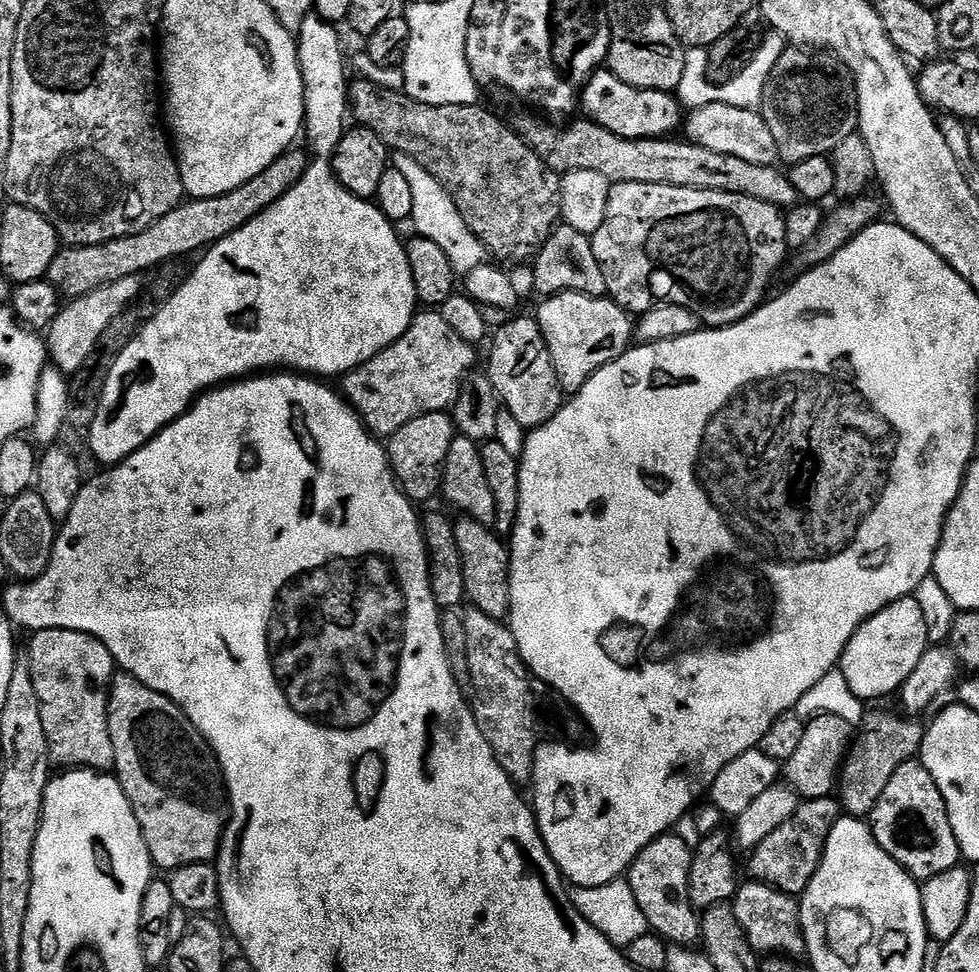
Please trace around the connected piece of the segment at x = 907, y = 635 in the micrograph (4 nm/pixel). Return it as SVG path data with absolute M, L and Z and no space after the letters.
M915 595L904 596L900 600L895 600L892 604L887 604L878 614L863 620L858 626L858 630L850 638L846 650L840 655L838 671L850 682L850 690L862 701L880 700L883 696L899 693L904 687L906 678L914 674L914 666L922 662L922 654L930 647L927 636L926 619L921 607L916 601Z

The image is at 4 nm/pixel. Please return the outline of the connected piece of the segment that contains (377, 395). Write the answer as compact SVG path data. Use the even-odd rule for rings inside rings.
M424 310L413 320L406 334L402 334L402 338L386 346L386 350L370 358L370 362L347 373L342 380L342 392L357 416L363 420L365 428L377 438L387 438L402 430L406 422L422 414L448 412L456 403L464 379L475 369L472 367L476 364L476 352L477 349L473 345L458 338L458 334L454 334L454 330L446 326L446 318L442 318L439 310Z

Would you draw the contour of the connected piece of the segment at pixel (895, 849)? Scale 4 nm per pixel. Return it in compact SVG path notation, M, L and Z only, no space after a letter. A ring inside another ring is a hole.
M919 759L898 766L870 815L870 827L878 846L894 858L917 882L923 882L957 867L962 857L942 790L930 778L930 770Z

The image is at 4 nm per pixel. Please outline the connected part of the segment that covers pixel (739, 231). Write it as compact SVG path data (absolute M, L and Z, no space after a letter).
M622 182L612 184L606 218L590 239L594 258L598 258L598 266L602 266L606 278L608 296L625 312L643 314L657 305L673 304L686 306L686 310L700 319L701 325L729 328L765 303L776 271L783 264L785 267L789 259L784 217L785 213L770 206L770 202L758 202L758 198L746 198L742 194Z

